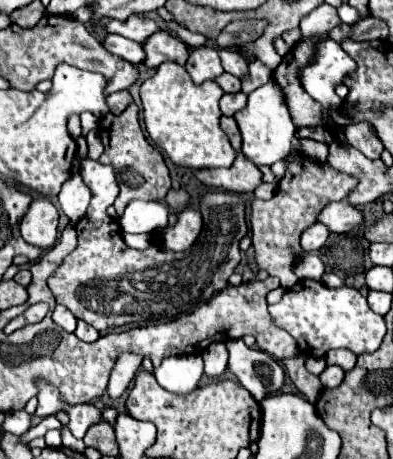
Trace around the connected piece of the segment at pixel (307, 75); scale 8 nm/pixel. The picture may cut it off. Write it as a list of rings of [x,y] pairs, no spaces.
[[[319,40],[313,64],[301,68],[301,86],[323,108],[339,110],[343,100],[335,94],[335,86],[355,70],[355,60],[335,40]]]

